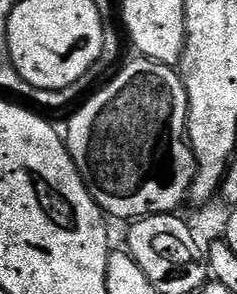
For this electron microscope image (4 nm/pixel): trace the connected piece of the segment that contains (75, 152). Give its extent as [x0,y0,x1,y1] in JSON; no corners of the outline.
[63,58,195,222]

